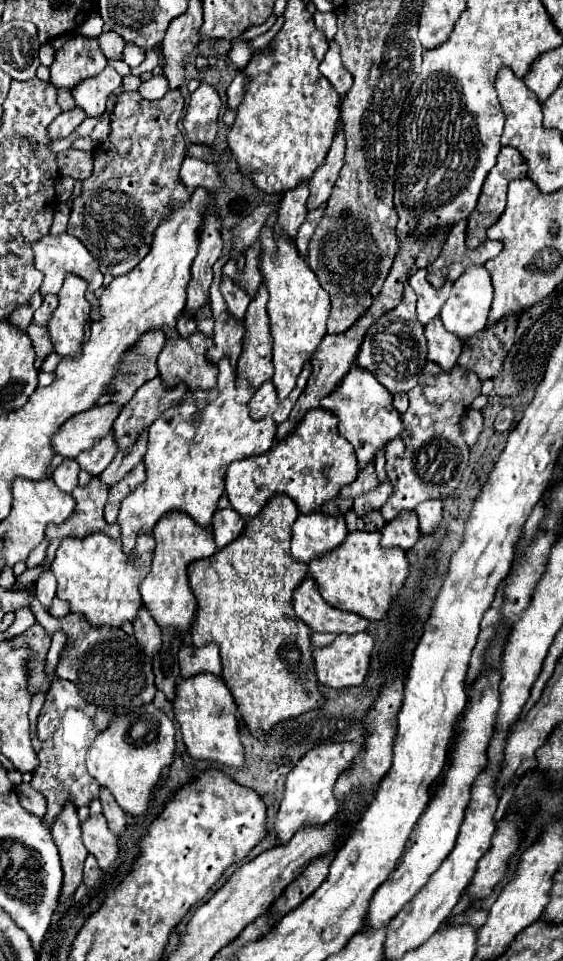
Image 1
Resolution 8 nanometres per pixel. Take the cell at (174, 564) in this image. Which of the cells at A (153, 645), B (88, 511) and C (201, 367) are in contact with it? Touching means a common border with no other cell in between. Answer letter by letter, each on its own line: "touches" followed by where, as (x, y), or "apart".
A: touches (152, 616)
B: apart
C: apart

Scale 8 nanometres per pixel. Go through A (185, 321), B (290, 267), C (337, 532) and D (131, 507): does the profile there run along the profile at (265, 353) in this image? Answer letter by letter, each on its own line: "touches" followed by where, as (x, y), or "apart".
A: apart
B: touches (269, 329)
C: apart
D: touches (244, 380)

